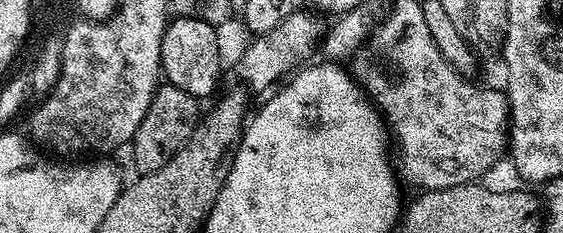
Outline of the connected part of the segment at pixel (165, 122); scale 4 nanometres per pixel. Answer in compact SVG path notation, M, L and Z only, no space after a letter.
M163 83L155 90L153 99L149 103L149 111L145 111L145 119L141 119L141 127L137 127L134 137L129 142L131 157L135 160L135 173L142 175L157 171L173 155L177 155L179 148L193 135L196 125L201 120L200 102L181 87Z

